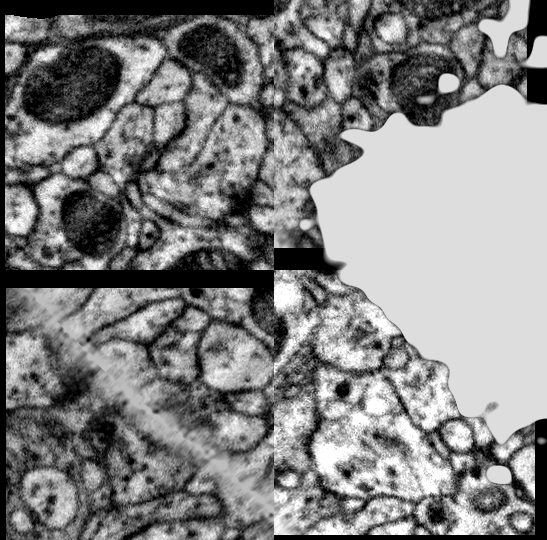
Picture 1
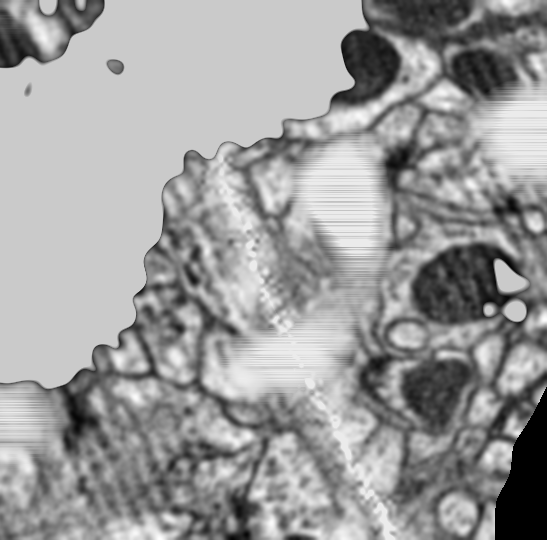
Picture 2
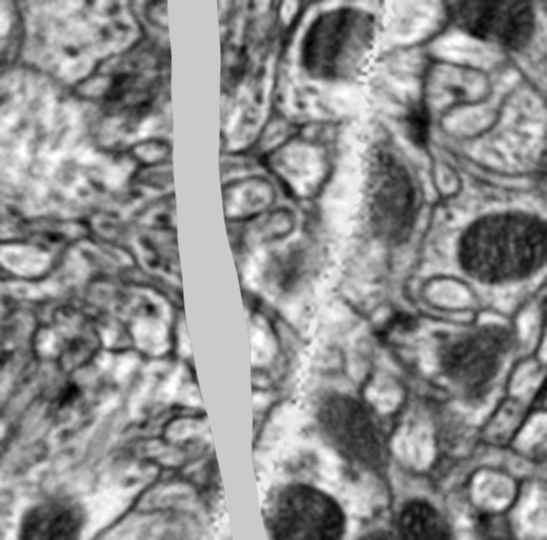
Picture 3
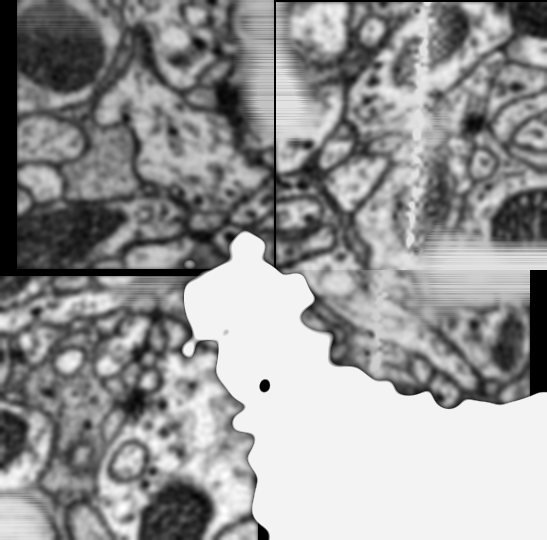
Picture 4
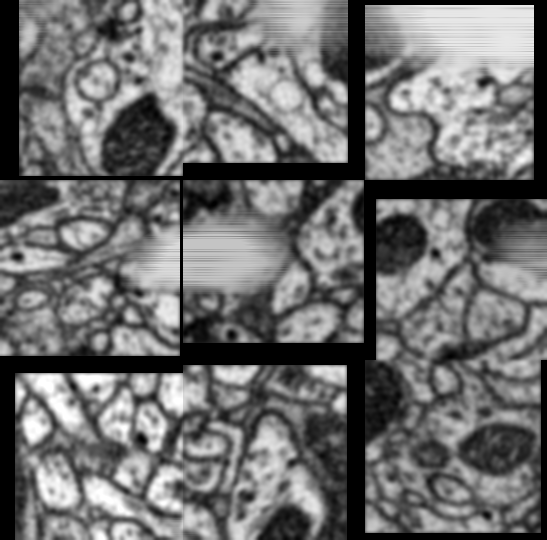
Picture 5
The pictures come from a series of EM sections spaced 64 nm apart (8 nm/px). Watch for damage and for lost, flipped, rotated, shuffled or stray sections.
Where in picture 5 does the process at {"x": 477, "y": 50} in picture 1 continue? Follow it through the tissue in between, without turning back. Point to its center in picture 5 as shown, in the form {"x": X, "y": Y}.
{"x": 144, "y": 379}

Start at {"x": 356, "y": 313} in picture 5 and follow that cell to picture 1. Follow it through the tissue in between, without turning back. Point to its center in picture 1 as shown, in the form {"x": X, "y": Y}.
{"x": 81, "y": 163}

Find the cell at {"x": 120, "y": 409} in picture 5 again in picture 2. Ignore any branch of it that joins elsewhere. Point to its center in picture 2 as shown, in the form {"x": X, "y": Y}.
{"x": 426, "y": 446}

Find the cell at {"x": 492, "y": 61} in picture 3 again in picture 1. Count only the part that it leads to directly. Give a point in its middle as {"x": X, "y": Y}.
{"x": 172, "y": 82}

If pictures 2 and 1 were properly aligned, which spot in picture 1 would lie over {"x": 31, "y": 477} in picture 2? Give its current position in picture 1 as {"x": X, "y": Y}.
{"x": 66, "y": 494}

